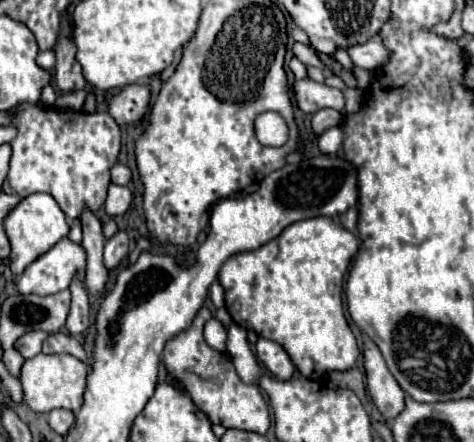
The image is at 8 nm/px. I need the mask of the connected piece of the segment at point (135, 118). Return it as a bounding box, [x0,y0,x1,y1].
[109,85,149,123]

